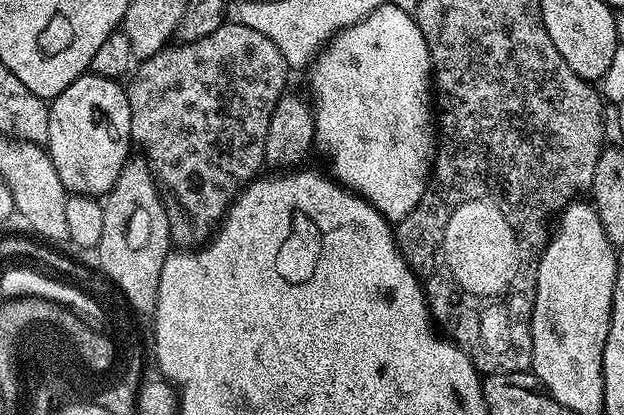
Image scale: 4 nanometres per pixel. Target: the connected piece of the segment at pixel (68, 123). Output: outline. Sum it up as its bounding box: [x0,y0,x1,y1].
[47,71,131,198]

